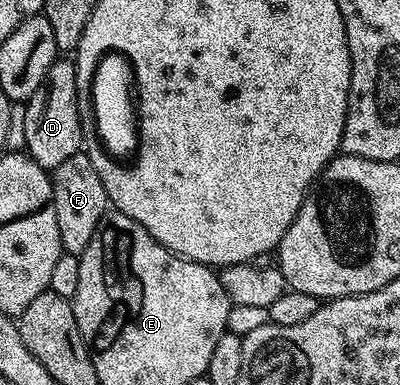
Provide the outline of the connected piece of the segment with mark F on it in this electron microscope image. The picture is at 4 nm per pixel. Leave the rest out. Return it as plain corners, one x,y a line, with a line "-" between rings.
83,151
76,152
62,166
58,166
51,173
52,205
54,214
58,214
58,234
60,247
64,252
77,254
86,250
90,238
94,238
94,230
98,222
109,211
108,195
102,186
102,178
94,171
90,158
84,156

